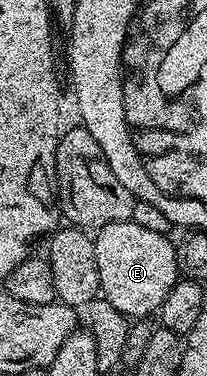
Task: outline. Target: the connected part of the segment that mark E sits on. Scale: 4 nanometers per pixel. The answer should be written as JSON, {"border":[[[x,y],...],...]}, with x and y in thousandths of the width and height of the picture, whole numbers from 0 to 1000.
{"border":[[[647,590],[517,596],[464,614],[449,657],[478,702],[488,782],[551,819],[575,819],[628,851],[700,851],[778,822],[807,777],[865,745],[850,702],[850,652],[768,617],[671,606]]]}

